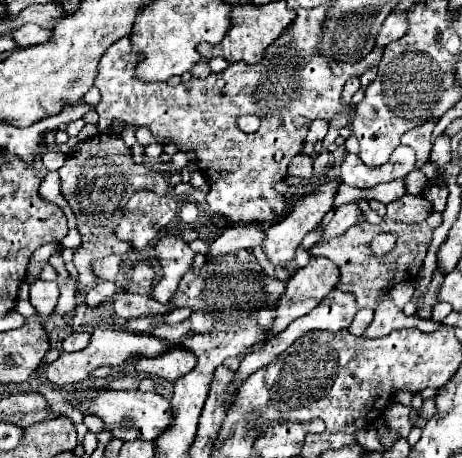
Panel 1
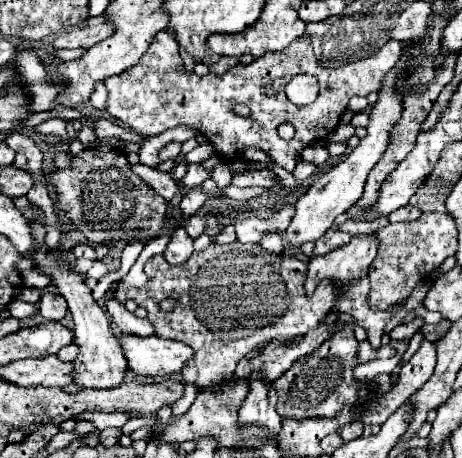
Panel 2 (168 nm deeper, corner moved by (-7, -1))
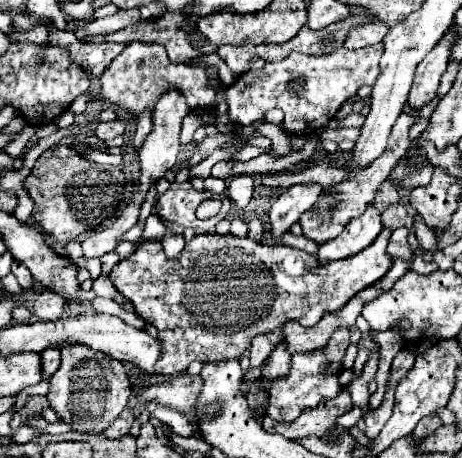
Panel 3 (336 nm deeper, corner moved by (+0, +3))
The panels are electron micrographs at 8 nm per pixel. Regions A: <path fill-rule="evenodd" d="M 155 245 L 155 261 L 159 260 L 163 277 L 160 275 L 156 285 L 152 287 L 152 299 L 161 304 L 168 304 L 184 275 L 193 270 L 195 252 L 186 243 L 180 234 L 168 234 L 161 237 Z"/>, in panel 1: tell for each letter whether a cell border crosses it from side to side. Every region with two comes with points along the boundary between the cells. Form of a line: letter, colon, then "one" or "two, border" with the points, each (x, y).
A: one

